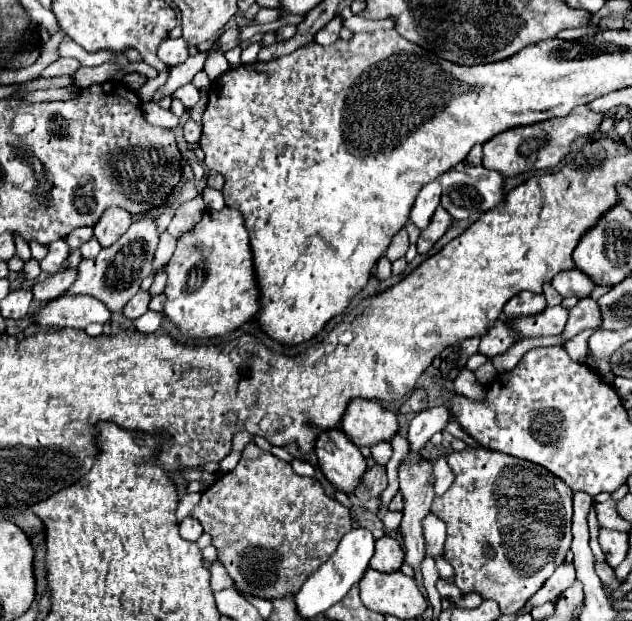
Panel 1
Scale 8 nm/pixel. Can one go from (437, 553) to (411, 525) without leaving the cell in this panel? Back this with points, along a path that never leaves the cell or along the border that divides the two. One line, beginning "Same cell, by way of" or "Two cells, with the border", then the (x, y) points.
Two cells, with the border (426, 553), (424, 548), (425, 542), (422, 528), (422, 520), (430, 512)

